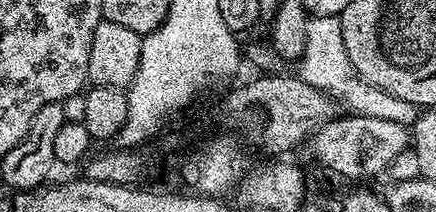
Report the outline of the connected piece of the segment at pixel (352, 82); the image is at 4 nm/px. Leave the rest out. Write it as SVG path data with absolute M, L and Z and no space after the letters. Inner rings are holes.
M309 17L306 28L306 52L298 59L298 77L303 82L329 94L345 111L362 116L374 116L378 120L394 120L394 124L411 127L416 118L418 107L406 100L398 100L398 96L390 96L382 92L374 84L370 84L350 64L350 56L346 56L346 43L342 41L342 24L339 17Z

